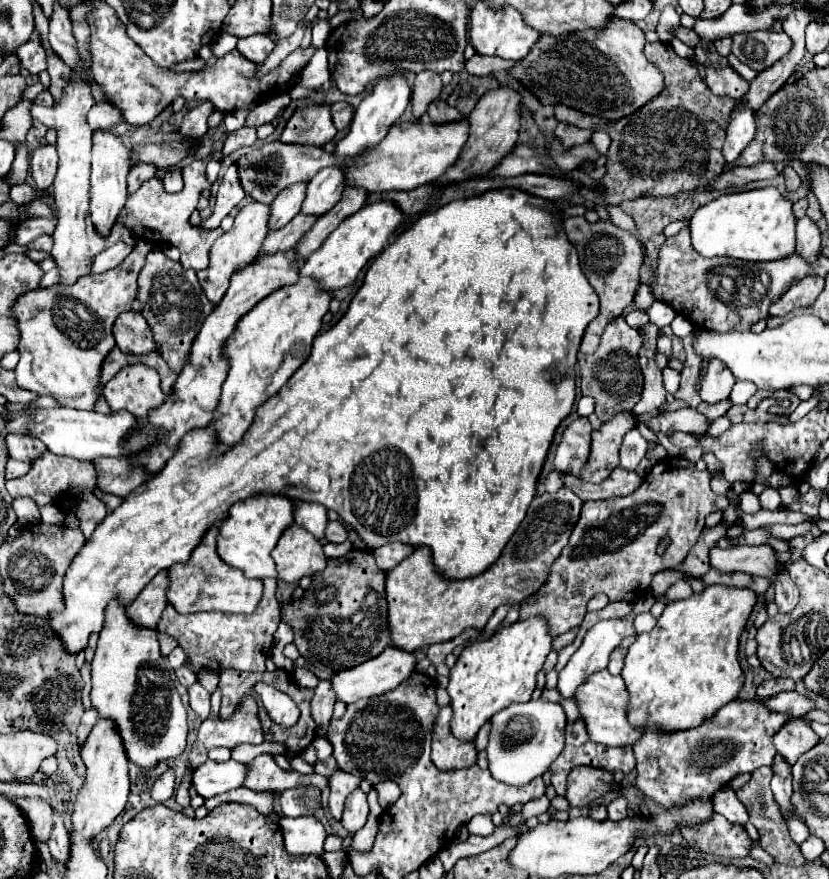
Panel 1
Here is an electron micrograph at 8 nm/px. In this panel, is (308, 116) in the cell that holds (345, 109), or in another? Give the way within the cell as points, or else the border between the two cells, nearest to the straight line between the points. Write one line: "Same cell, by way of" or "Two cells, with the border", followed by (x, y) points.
Two cells, with the border (330, 106), (330, 114), (333, 120), (333, 125), (335, 125), (338, 132)

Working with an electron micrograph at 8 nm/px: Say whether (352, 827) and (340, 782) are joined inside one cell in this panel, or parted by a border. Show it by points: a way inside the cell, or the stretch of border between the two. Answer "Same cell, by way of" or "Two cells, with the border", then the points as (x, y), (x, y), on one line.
Two cells, with the border (340, 821), (342, 819), (344, 804), (347, 800), (347, 797), (351, 795), (353, 791), (360, 789)

